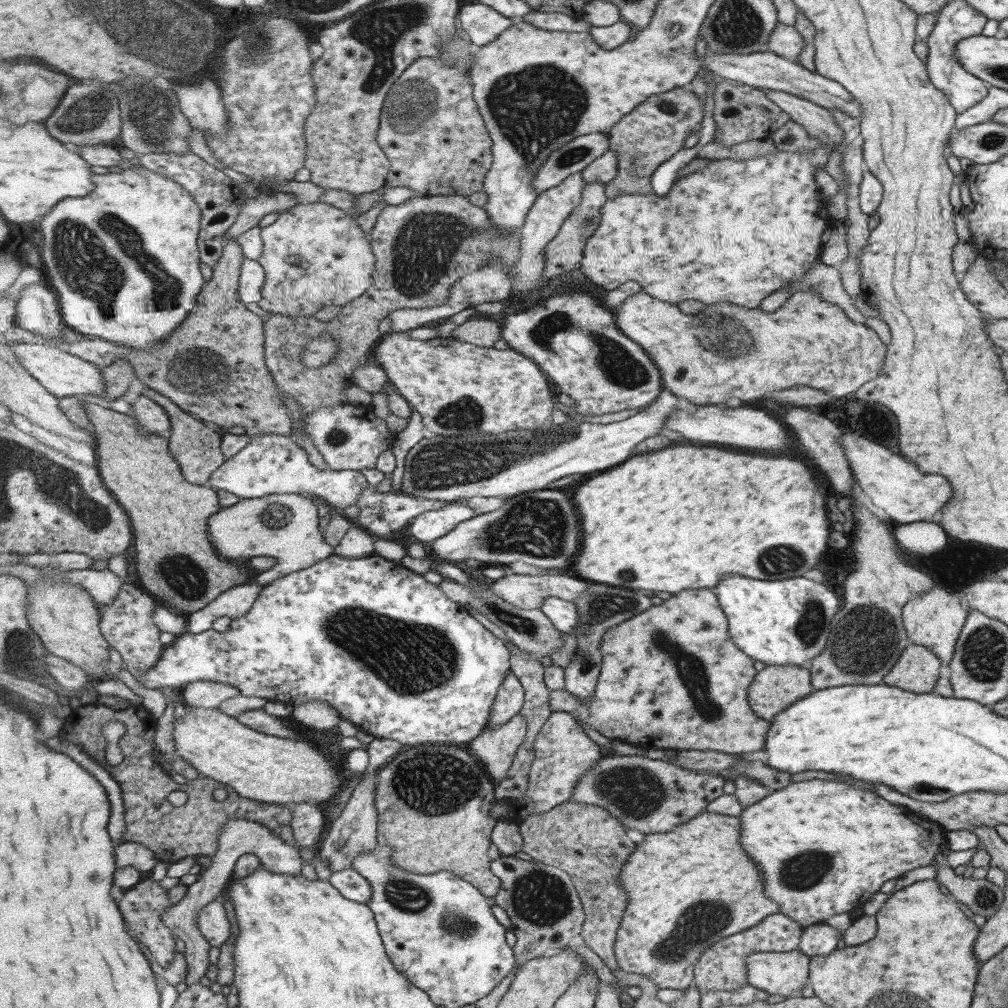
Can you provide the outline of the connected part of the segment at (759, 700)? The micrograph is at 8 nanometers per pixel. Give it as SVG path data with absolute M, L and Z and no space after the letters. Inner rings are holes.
M763 666L759 676L751 684L751 708L771 721L779 711L791 703L802 699L813 688L810 685L810 672L800 666Z

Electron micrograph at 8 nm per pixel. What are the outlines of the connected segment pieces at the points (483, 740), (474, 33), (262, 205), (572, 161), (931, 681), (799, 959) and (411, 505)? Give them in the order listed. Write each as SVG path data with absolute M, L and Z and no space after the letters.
M520 712L502 727L487 728L468 746L485 765L497 784L507 776L509 768L513 766L513 760L522 744L528 739L529 733L527 717Z
M478 2L465 3L459 19L465 34L478 47L495 42L516 22L506 18L492 6Z
M291 193L261 194L254 199L247 199L247 202L242 206L238 219L227 230L227 241L225 243L231 241L231 239L238 239L248 230L257 227L257 224L263 220L263 216L267 216L271 212L284 213L299 203L301 203L301 199Z
M593 133L577 137L573 142L556 150L543 168L539 168L534 187L540 195L550 188L558 187L576 172L582 172L591 163L610 150L610 136L607 133Z
M910 643L881 683L915 694L931 693L942 669L942 663L928 648Z
M799 950L779 952L749 953L743 964L746 966L745 980L751 987L767 992L767 995L779 995L786 999L799 994L808 985L808 957Z
M370 485L357 503L359 514L351 522L357 523L360 527L369 531L374 537L387 540L399 540L405 536L405 531L414 518L423 515L425 512L437 511L447 507L447 502L441 500L428 500L411 496L399 489L397 492L380 492L376 485Z

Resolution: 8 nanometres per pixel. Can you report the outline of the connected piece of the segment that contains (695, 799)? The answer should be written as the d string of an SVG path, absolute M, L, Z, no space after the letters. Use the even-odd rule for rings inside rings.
M606 754L593 768L582 776L574 788L571 800L594 804L606 808L615 818L618 818L627 828L638 830L643 835L671 832L680 824L689 822L703 812L711 802L723 796L725 782L728 776L724 774L705 774L681 768L671 760L655 760L643 755Z

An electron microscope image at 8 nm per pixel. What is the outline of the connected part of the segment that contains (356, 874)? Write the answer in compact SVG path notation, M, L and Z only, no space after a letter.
M355 868L332 872L330 882L343 893L343 896L361 904L368 904L374 896L370 880Z

